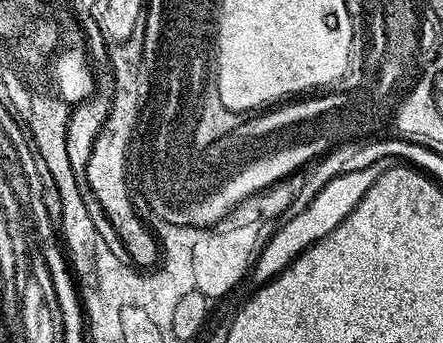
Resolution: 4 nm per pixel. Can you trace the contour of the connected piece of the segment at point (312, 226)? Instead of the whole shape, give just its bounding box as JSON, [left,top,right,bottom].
[252,156,399,283]

